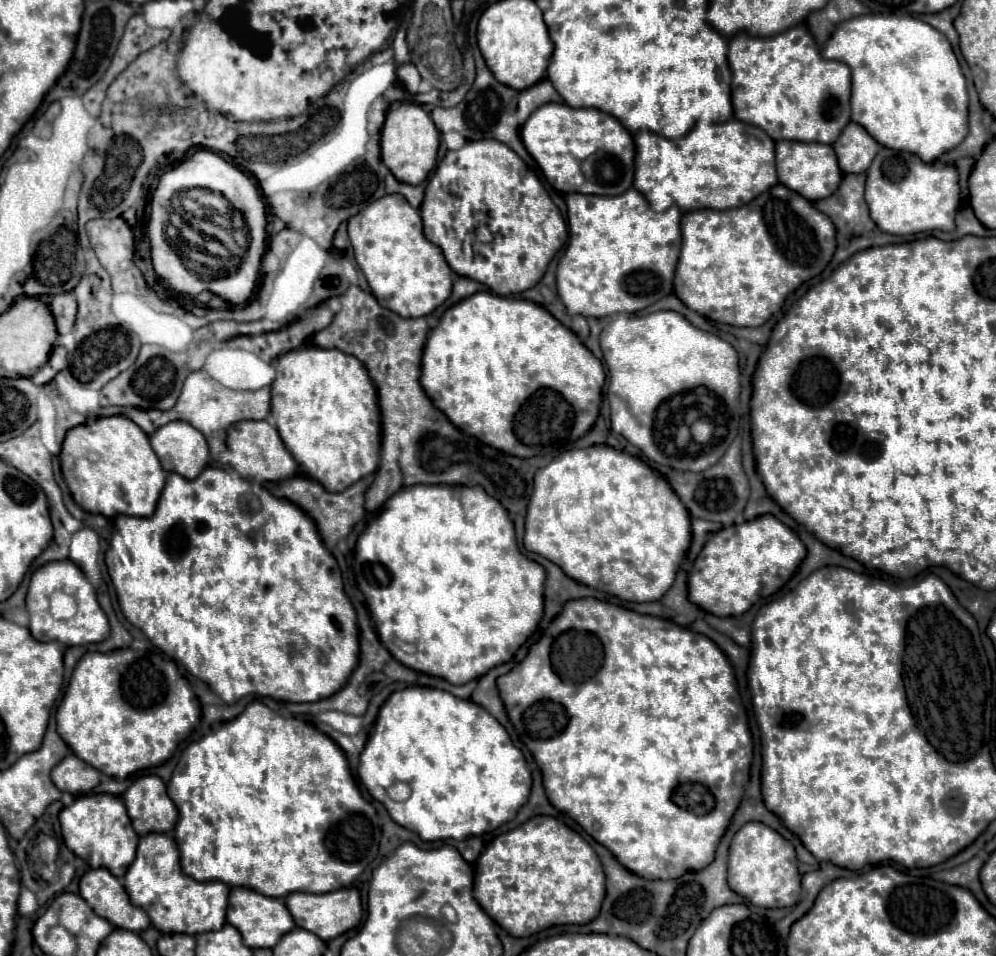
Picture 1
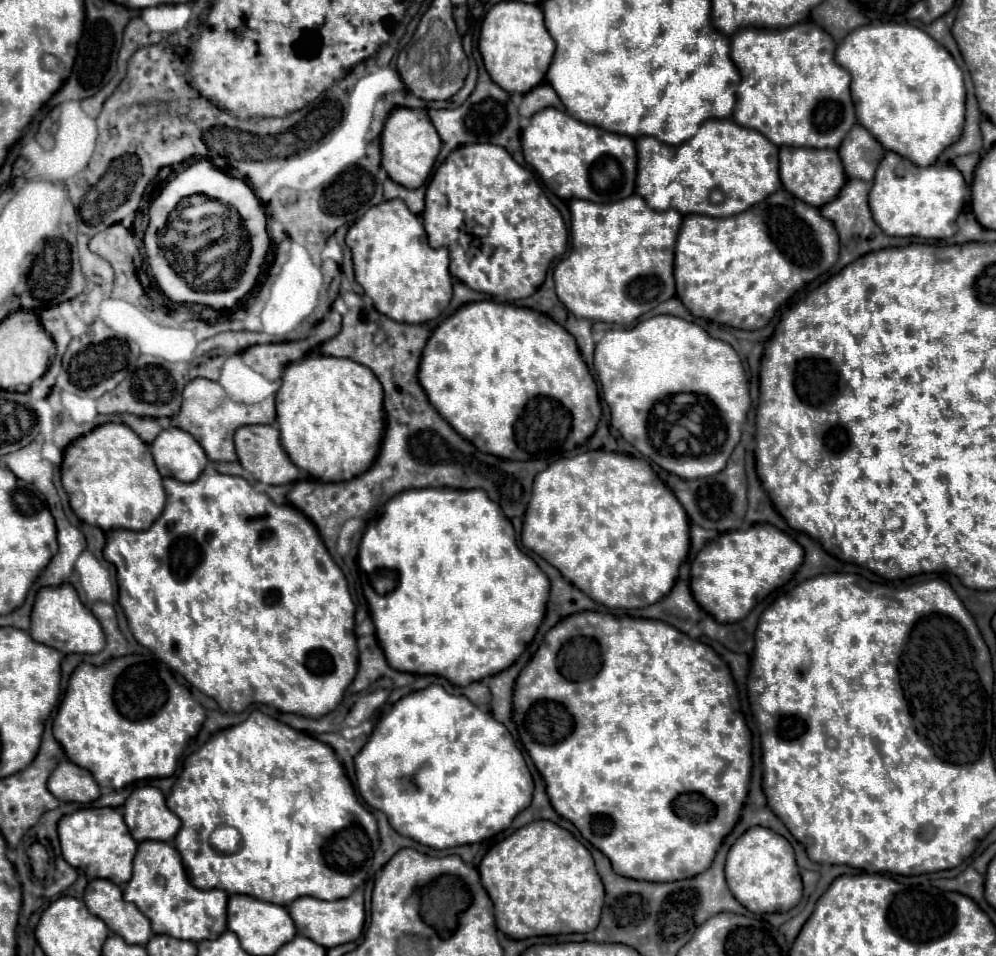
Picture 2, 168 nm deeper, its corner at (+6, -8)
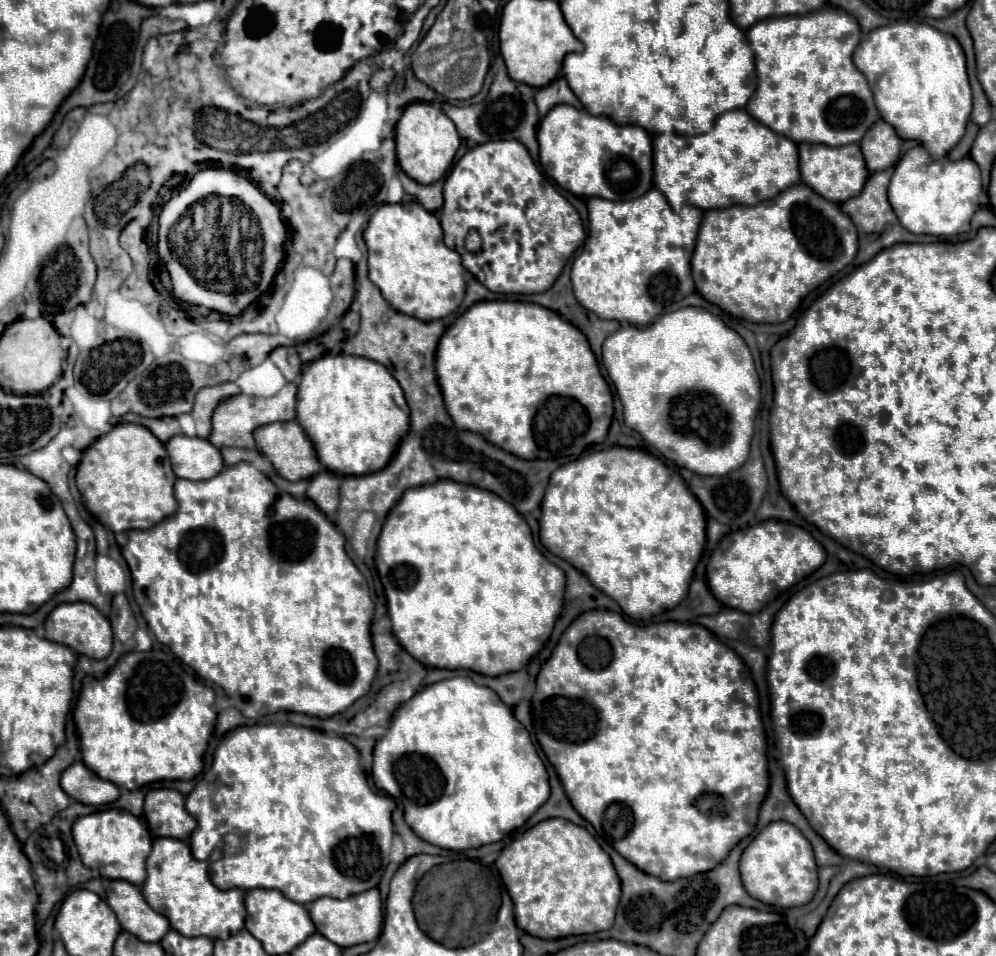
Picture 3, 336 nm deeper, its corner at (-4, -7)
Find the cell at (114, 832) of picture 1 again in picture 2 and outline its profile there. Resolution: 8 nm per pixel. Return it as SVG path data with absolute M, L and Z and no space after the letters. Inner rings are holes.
M80 808L66 814L58 822L60 848L66 862L82 870L88 878L104 878L114 884L126 884L132 876L132 858L136 854L136 842L126 830L124 818L114 808Z

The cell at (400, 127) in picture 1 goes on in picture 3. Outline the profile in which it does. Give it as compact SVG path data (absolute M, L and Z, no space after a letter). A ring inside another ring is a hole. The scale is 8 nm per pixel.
M412 103L404 109L398 125L396 125L396 153L398 165L408 177L416 177L416 181L438 181L450 169L454 155L460 147L460 135L452 119L432 103Z

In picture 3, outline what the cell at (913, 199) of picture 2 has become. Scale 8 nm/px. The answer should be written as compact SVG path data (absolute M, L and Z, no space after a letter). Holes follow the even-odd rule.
M916 145L902 155L888 187L888 199L902 227L906 227L910 233L924 233L936 237L970 231L970 219L978 209L980 193L980 169L972 161L972 157L964 157L958 161L942 157L942 161L938 161L932 159L922 145Z

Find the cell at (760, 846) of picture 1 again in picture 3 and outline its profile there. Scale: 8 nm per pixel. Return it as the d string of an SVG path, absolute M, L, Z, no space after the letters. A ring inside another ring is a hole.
M774 821L754 837L742 853L740 875L752 897L776 907L806 905L818 889L818 865L814 861L812 845L798 827L786 821Z

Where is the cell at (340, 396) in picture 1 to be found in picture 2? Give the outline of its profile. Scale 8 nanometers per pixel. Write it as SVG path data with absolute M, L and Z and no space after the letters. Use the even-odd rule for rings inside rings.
M306 356L296 364L288 364L282 374L282 386L276 392L276 424L280 430L280 444L298 468L320 482L352 480L372 466L380 450L384 432L382 386L366 366L348 358Z

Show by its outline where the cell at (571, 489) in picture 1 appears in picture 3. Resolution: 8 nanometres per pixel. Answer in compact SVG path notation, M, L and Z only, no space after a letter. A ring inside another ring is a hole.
M610 447L604 451L588 451L582 456L569 461L566 465L558 467L552 475L550 475L550 483L546 487L544 493L544 501L542 501L542 519L540 519L540 541L558 557L570 561L578 571L586 573L592 579L592 585L598 587L600 591L604 591L608 597L612 597L614 601L618 601L618 605L624 609L626 615L630 615L632 619L652 619L654 615L666 611L666 609L674 609L686 595L688 595L688 585L692 581L696 563L700 561L704 543L706 543L706 513L704 507L700 505L700 501L696 499L696 495L688 489L688 485L684 483L684 479L672 471L668 465L664 465L658 457L642 451L642 449L628 449L628 447Z

